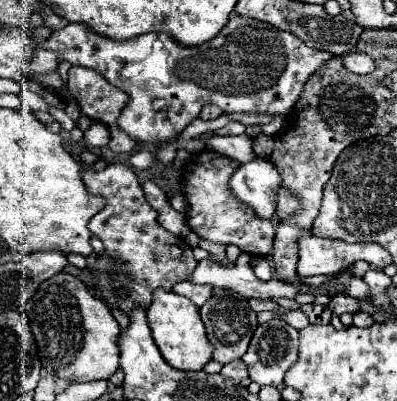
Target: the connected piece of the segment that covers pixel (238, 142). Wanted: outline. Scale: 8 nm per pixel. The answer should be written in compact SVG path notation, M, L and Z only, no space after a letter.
M242 133L242 135L236 135L236 137L218 137L218 135L212 135L208 141L206 141L206 147L210 151L218 151L238 163L248 163L256 157L256 153L252 151L252 141L254 137Z

